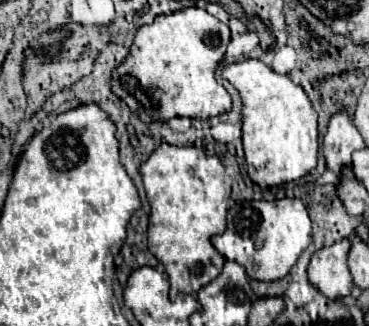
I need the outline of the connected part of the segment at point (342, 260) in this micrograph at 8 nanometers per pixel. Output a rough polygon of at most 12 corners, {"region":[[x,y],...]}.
{"region":[[350,240],[320,248],[308,278],[330,300],[352,290]]}

